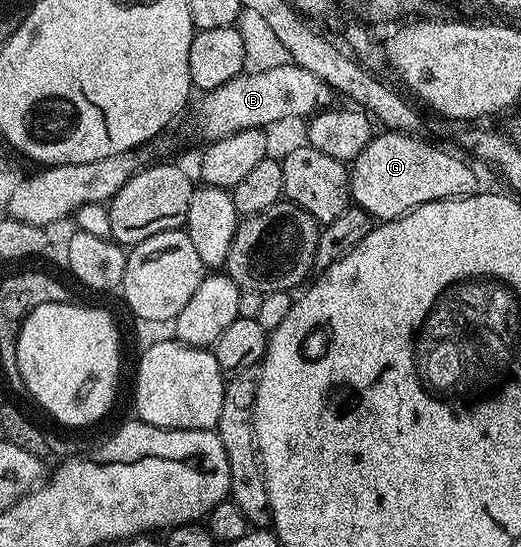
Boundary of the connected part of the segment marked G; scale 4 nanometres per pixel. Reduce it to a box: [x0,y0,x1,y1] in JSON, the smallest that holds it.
[350,130,479,221]

